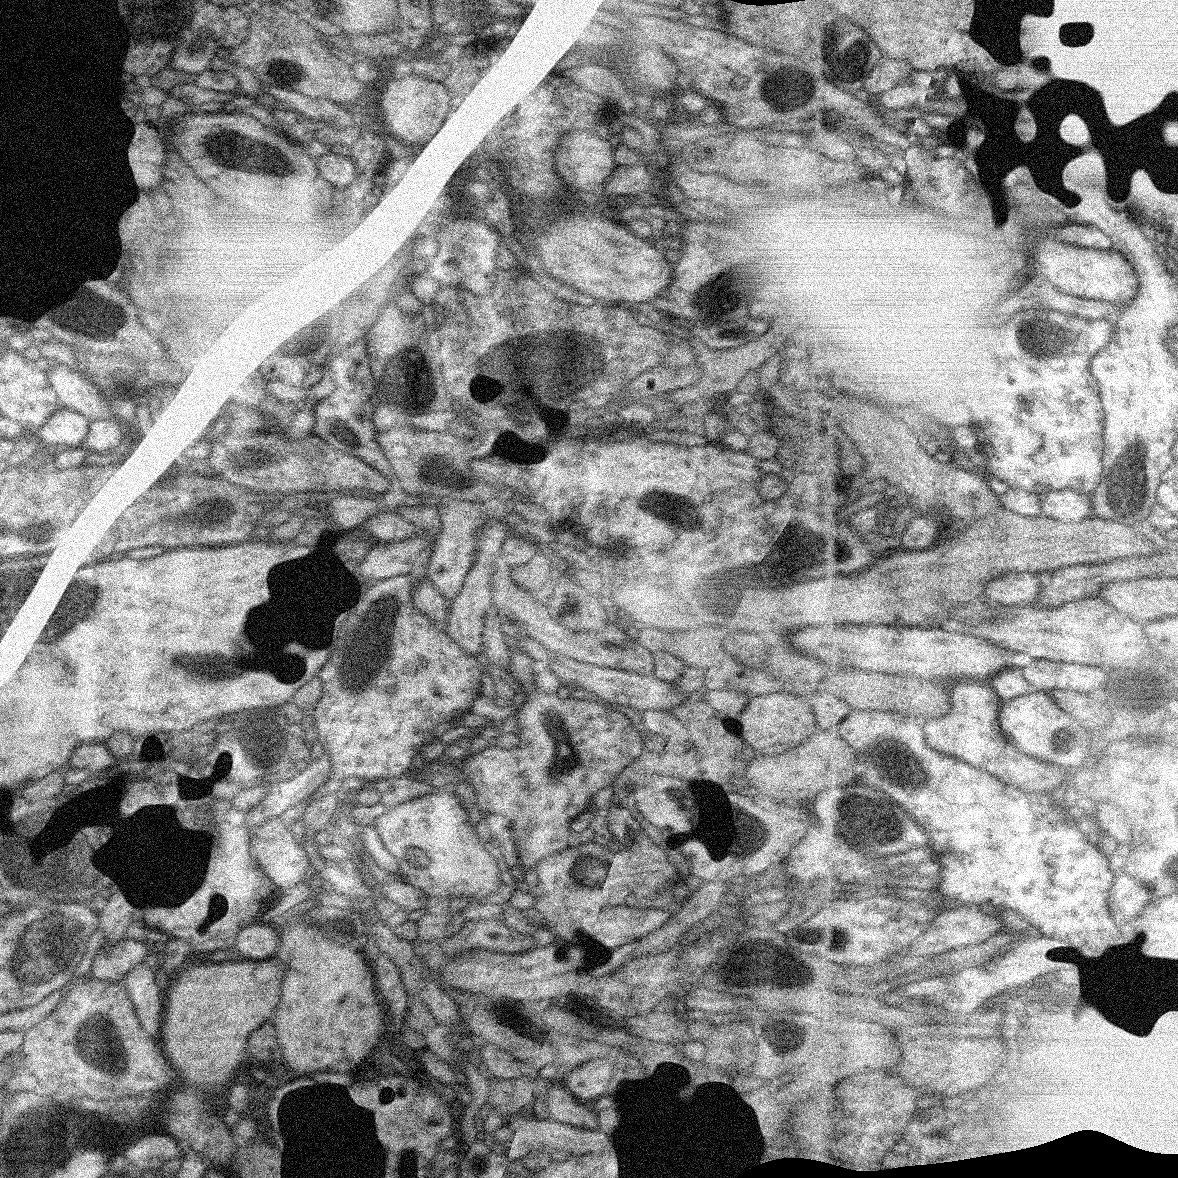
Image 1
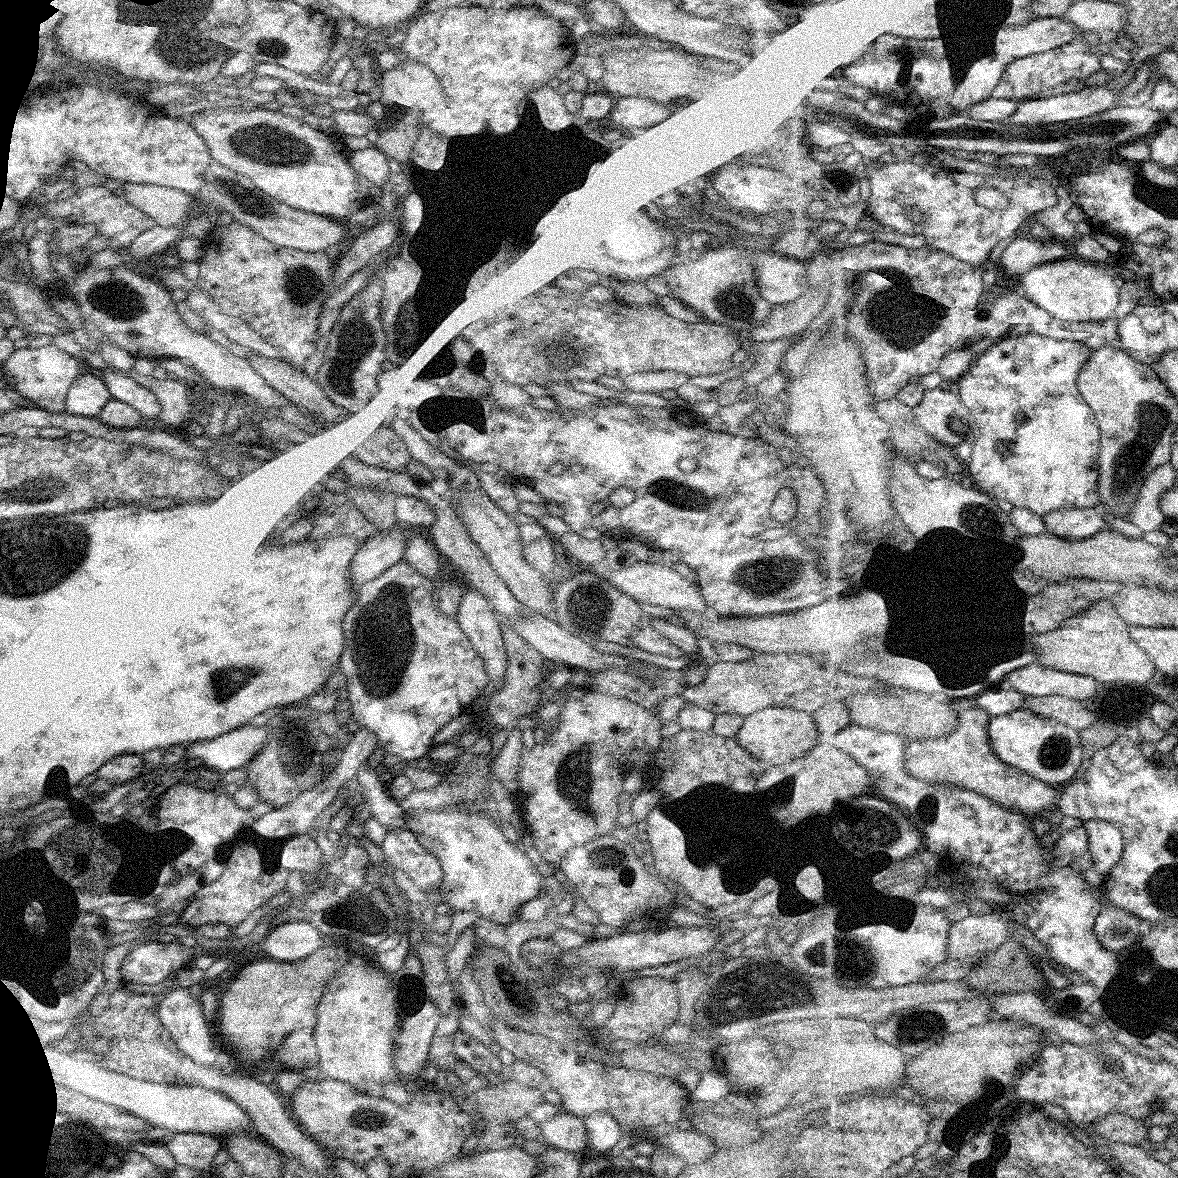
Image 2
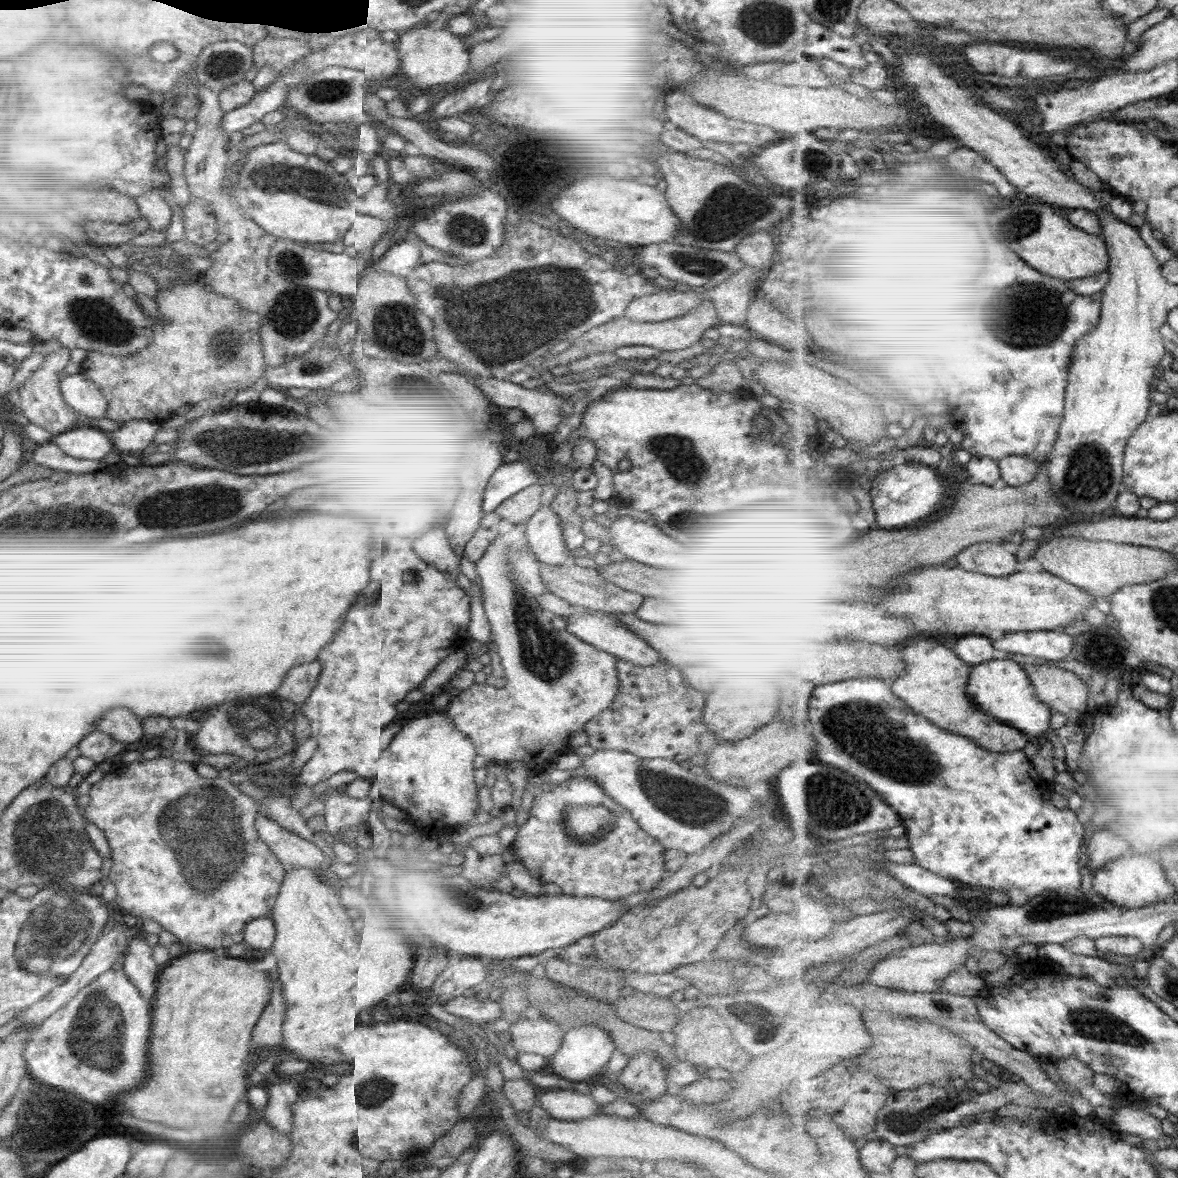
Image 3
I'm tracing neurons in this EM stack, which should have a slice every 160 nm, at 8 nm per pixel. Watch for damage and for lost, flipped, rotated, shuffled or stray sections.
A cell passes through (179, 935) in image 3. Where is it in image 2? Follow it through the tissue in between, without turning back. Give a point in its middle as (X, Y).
(195, 826)

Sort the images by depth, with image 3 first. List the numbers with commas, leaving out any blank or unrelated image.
3, 1, 2

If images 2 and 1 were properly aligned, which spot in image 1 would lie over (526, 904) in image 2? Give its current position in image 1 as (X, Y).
(498, 914)

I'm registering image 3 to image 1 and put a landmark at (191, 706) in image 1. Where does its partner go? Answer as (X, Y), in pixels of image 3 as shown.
(187, 699)

